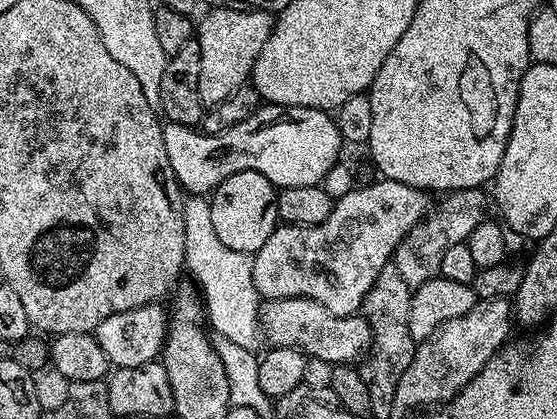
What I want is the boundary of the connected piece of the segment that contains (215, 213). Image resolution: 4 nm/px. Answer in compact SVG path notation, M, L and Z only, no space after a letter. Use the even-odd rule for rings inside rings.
M242 171L225 177L225 181L221 181L221 185L216 187L209 196L211 216L213 217L213 233L217 233L217 238L223 244L229 245L229 249L237 249L241 253L254 256L255 252L261 249L261 245L265 245L265 241L269 241L269 237L275 232L279 223L279 214L275 204L276 198L277 188L271 184L269 177L261 177L261 173Z

